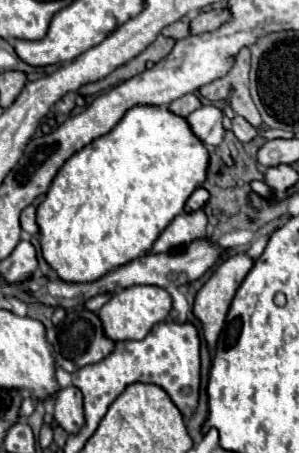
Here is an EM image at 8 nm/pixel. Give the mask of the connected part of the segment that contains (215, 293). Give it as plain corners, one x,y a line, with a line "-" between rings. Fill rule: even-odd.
240,253
240,255
230,255
224,263
220,263
220,267
214,271
214,275
204,283
204,287
198,291
196,299
194,299
194,317
202,323
202,331
204,331
204,339
206,339
206,345
210,349
210,353
214,353
214,347
216,347
216,341
218,341
218,335
224,327
224,321
226,321
226,313
230,309
230,303
232,303
232,297
236,293
236,289
240,287
242,279
248,275
248,271
252,269
254,261

